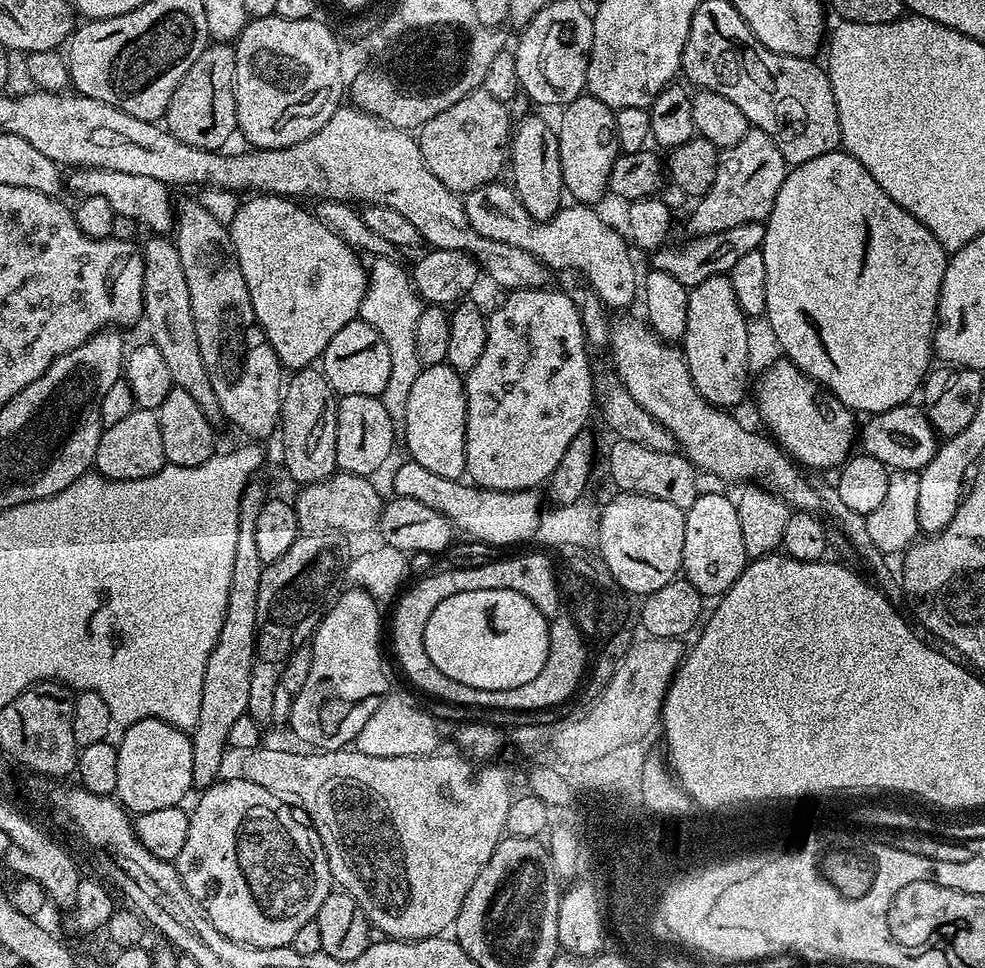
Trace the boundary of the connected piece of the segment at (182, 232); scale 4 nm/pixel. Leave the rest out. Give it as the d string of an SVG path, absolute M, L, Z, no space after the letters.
M177 199L174 204L174 241L182 260L183 273L186 274L187 289L190 290L190 308L193 311L198 349L206 373L210 376L214 395L218 398L218 405L221 406L223 419L232 423L238 431L245 432L248 435L245 437L256 442L263 441L263 436L271 432L273 435L280 423L280 401L286 372L271 342L260 328L260 323L256 321L246 278L232 245L231 231L222 222L218 222L218 218L212 217L210 210L206 210L199 199Z

